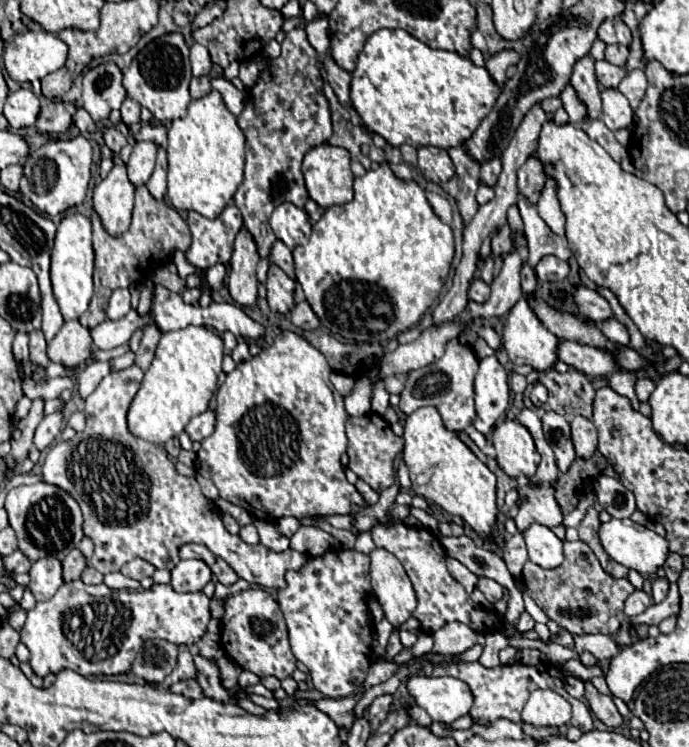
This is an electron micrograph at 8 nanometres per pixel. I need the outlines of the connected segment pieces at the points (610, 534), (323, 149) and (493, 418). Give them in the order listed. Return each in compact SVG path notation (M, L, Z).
M611 519L609 523L603 523L599 537L601 537L603 549L609 553L611 559L625 565L627 569L639 571L641 575L657 573L657 569L663 567L663 563L669 555L669 543L665 537L657 535L655 531L651 531L639 523L633 523L631 519Z
M329 143L313 147L303 159L303 175L309 197L321 207L345 205L353 199L351 155Z
M495 355L479 361L475 377L475 405L477 419L473 425L479 433L489 435L509 405L507 373Z

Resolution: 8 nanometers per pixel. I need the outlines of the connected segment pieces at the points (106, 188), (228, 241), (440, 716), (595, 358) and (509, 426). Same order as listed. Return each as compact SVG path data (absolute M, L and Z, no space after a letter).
M117 165L93 189L93 209L101 217L101 223L111 237L119 237L129 229L133 195L135 187L127 179L127 169Z
M227 205L215 219L189 211L191 245L185 251L187 263L197 269L209 269L217 263L227 265L233 255L233 241L243 227L243 217L235 205Z
M413 675L407 679L407 691L439 723L451 723L467 715L473 705L471 689L455 677Z
M565 339L559 341L557 359L589 377L601 377L619 371L615 357L609 355L607 351L589 345L579 345L575 341L565 341Z
M515 419L501 421L493 431L497 463L509 477L533 477L541 455L535 449L531 433Z

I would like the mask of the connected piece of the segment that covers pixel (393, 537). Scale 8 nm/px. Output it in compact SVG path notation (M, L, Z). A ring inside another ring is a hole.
M393 519L389 523L383 523L383 521L375 523L375 527L371 527L371 537L373 537L377 547L385 547L405 567L405 571L407 571L413 587L415 587L417 599L419 599L413 617L417 617L421 621L421 629L425 633L435 633L437 629L441 629L449 621L461 621L461 623L469 625L471 629L485 631L485 633L499 629L497 615L477 607L469 599L469 595L465 593L463 585L457 583L449 575L447 565L445 565L443 545L433 531L429 531L425 527L407 527L399 519Z

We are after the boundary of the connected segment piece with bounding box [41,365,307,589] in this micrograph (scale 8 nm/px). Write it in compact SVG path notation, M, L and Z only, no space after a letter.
M131 365L123 371L113 371L97 385L97 389L85 399L85 429L77 433L71 441L61 441L47 453L47 459L41 469L41 477L45 483L51 483L63 491L67 491L83 511L83 533L93 541L95 551L89 561L89 567L101 573L119 571L131 559L145 559L155 569L173 569L179 563L179 549L185 543L201 543L213 555L225 559L231 569L245 581L257 583L261 587L283 589L285 587L285 571L301 569L307 557L299 551L287 549L283 553L275 553L261 543L247 545L239 535L231 535L219 515L219 509L209 501L203 493L195 477L177 475L175 465L169 461L167 451L161 445L137 439L127 429L127 409L131 399L139 391L139 383L143 379L143 371L137 365Z

